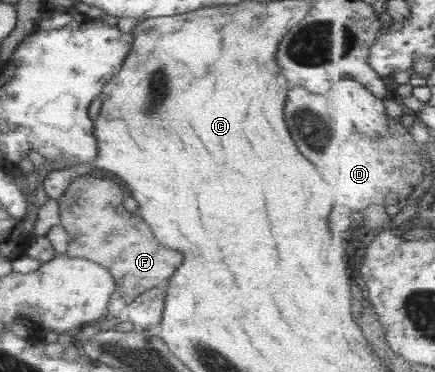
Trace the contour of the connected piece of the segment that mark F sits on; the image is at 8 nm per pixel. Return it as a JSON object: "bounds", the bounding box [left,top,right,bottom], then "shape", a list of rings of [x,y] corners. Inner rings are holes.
{"bounds":[56,173,183,305],"shape":[[[87,173],[71,180],[56,202],[59,226],[67,234],[65,255],[88,259],[106,268],[115,282],[115,290],[127,305],[142,292],[163,286],[183,258],[179,252],[164,248],[154,240],[139,215],[122,207],[123,197],[122,186]]]}

